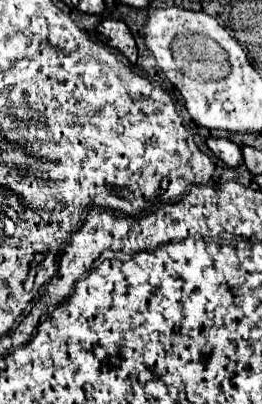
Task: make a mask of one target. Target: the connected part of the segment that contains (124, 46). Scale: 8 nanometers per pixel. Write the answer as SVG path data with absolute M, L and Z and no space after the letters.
M103 19L97 25L97 33L101 35L101 39L113 47L119 49L131 63L137 61L137 47L135 47L135 39L131 35L131 31L127 29L127 25L119 19Z

